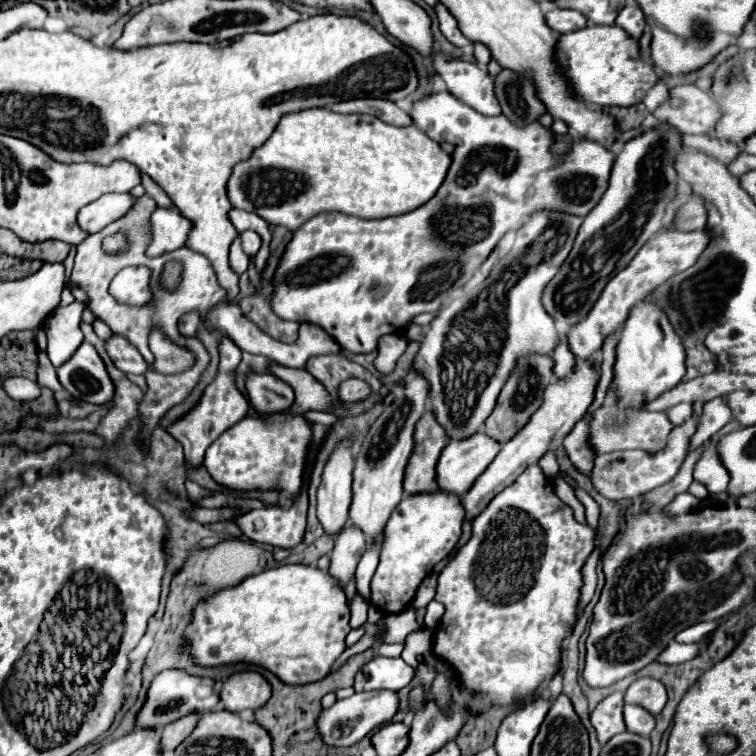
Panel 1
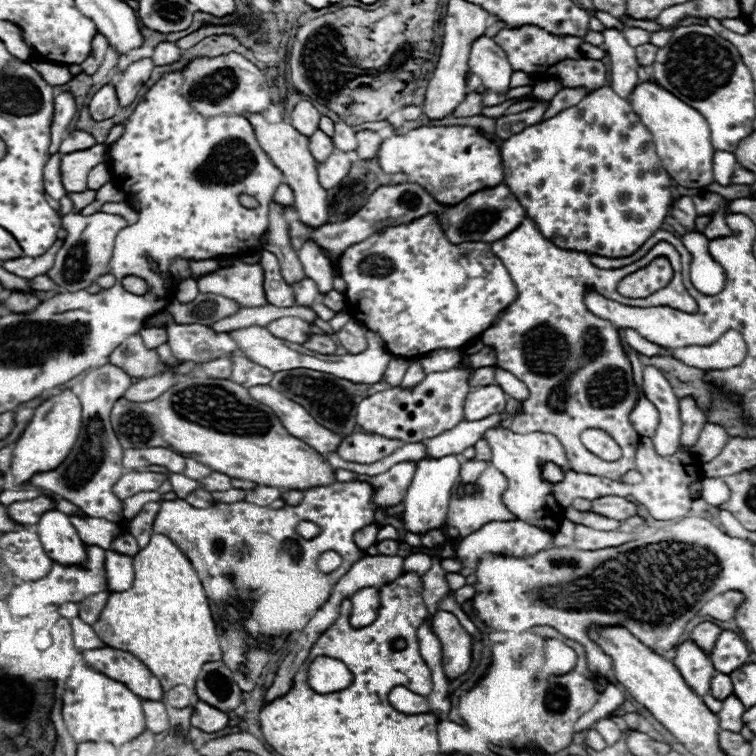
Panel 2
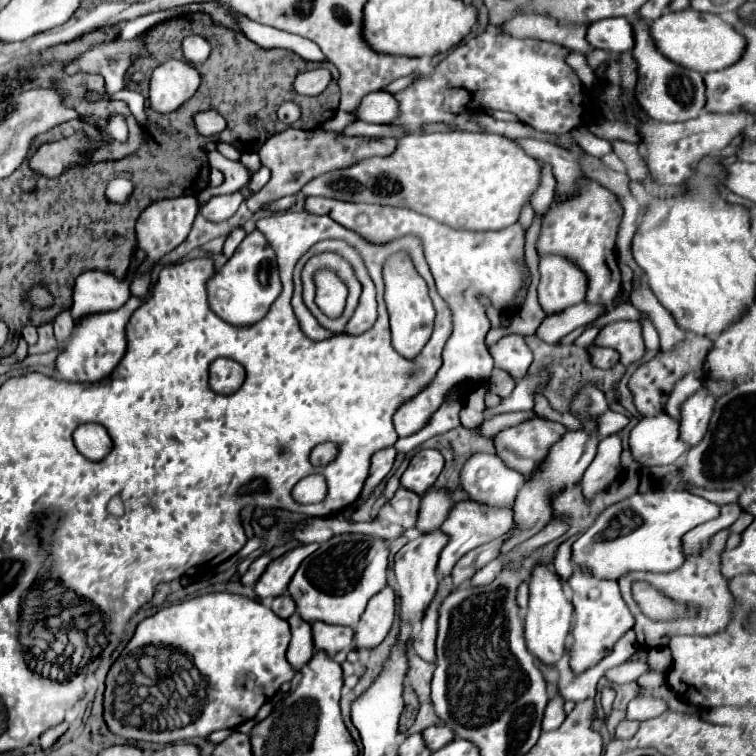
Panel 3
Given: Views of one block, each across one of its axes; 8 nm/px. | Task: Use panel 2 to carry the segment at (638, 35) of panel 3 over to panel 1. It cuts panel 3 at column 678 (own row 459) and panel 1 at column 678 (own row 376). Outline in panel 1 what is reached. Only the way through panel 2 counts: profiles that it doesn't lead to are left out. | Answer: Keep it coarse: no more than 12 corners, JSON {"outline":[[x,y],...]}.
{"outline":[[696,84],[670,88],[652,114],[684,134],[708,134],[718,104]]}

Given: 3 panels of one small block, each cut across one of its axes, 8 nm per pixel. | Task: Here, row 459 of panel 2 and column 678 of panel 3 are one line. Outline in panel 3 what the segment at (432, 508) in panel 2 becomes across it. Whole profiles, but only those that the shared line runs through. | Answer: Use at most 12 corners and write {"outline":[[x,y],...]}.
{"outline":[[668,414],[640,420],[630,432],[632,458],[674,464],[686,454]]}

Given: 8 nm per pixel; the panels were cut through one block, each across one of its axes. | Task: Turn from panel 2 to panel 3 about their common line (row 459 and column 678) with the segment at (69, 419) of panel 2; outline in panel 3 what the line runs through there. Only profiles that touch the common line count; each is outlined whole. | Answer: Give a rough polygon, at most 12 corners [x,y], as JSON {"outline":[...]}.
{"outline":[[692,8],[650,24],[656,48],[700,74],[728,68],[744,38]]}

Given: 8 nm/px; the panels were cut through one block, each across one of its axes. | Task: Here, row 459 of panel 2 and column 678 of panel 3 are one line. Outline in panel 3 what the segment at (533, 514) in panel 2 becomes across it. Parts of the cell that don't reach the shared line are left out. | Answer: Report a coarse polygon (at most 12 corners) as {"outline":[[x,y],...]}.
{"outline":[[690,492],[634,494],[572,544],[594,576],[670,572],[718,518]]}

